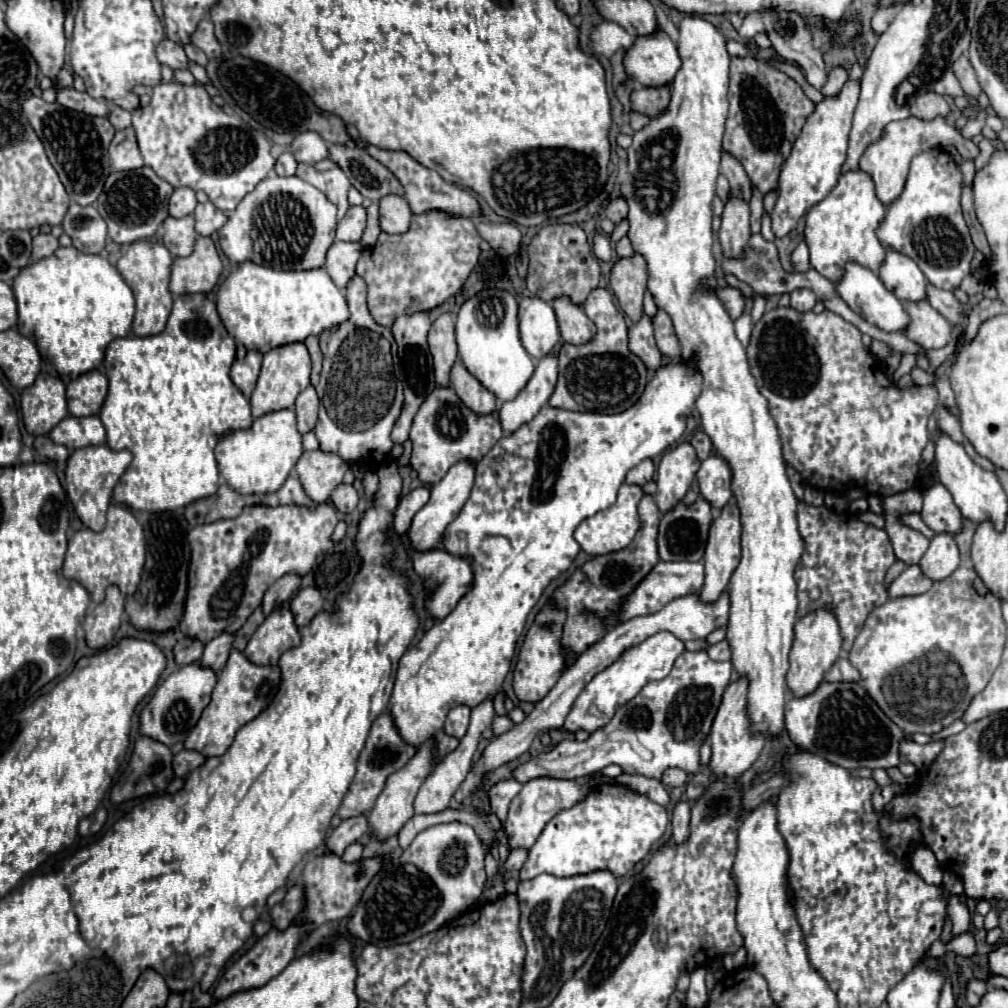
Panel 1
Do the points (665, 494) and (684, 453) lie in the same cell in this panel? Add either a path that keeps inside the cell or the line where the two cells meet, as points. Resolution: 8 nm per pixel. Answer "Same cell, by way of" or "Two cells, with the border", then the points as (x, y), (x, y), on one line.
Same cell, by way of (663, 476), (667, 461)

